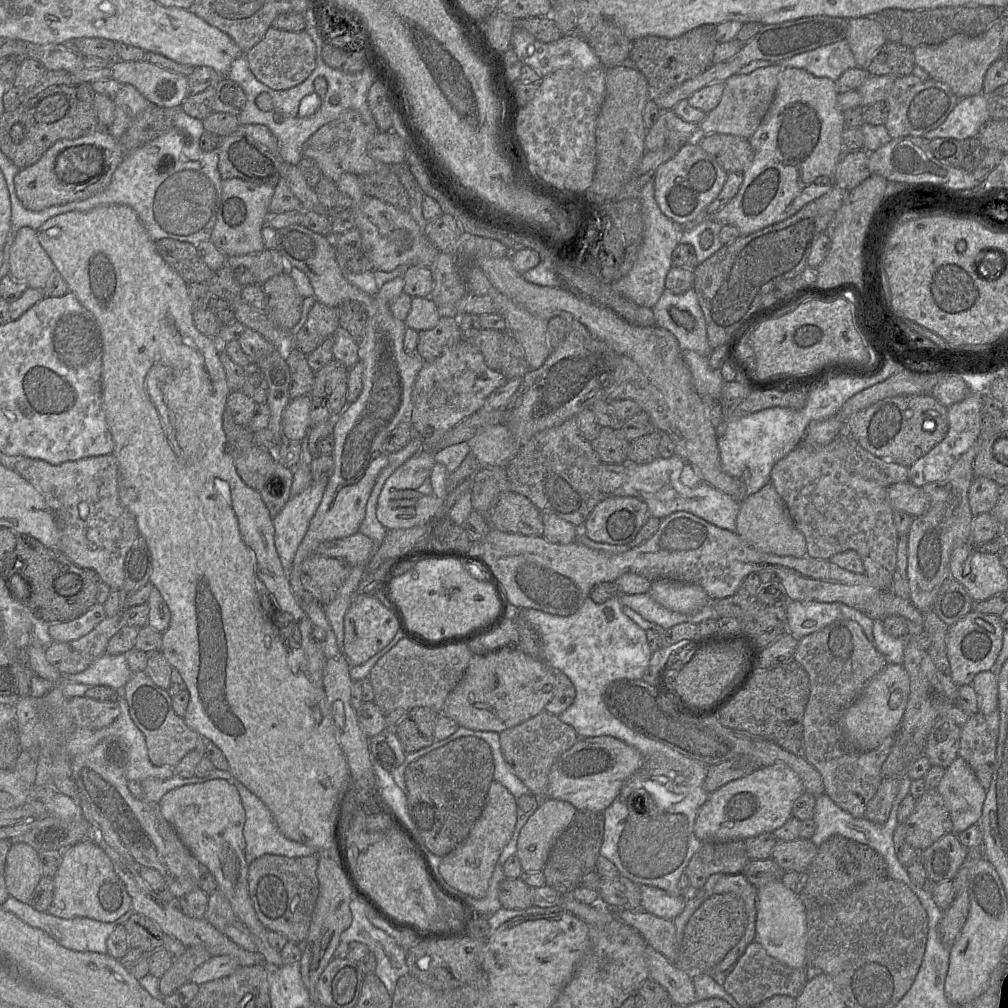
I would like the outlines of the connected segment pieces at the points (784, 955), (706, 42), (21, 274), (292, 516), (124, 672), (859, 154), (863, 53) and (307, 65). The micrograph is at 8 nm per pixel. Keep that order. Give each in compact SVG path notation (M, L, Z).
M781 880L771 881L758 888L755 940L768 955L795 969L805 969L807 924L806 911L799 896L788 889Z
M702 25L677 38L644 36L632 41L628 61L646 78L652 96L663 96L686 80L704 72L713 63L718 44L716 25Z
M24 226L15 232L13 242L9 250L10 275L20 281L25 282L28 287L43 290L50 274L56 270L55 266L40 245L36 230Z
M312 480L308 488L291 496L273 518L275 547L288 580L297 549L321 502L325 488L325 484Z
M103 654L84 671L62 676L64 680L85 684L88 687L108 686L123 690L130 679L132 671L125 654Z
M864 149L845 152L837 165L836 185L850 191L870 177L869 153Z
M868 16L848 19L845 39L857 66L861 68L866 68L887 41L881 24Z
M270 27L245 56L255 77L273 90L287 90L299 85L316 67L316 45L305 30L289 32Z

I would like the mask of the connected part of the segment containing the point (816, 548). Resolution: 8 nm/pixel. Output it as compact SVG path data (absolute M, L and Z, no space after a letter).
M847 432L839 434L824 447L797 446L773 466L770 474L770 483L783 499L795 526L805 536L807 555L817 559L830 559L842 551L854 550L863 561L865 574L882 592L892 591L899 537L887 488L905 481L909 481L909 467L875 456Z

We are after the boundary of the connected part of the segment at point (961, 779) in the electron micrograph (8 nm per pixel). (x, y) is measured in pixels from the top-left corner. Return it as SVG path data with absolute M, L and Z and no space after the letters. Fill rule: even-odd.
M958 755L946 768L937 790L950 811L954 833L959 834L978 823L987 789L963 757Z

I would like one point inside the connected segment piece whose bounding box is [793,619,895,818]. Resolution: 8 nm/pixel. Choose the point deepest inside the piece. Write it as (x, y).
(840, 660)

